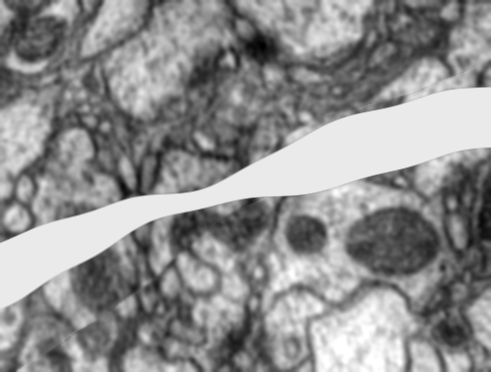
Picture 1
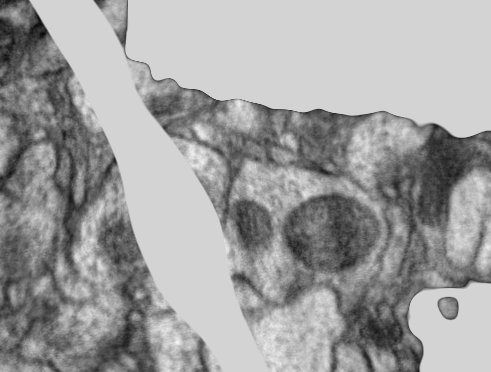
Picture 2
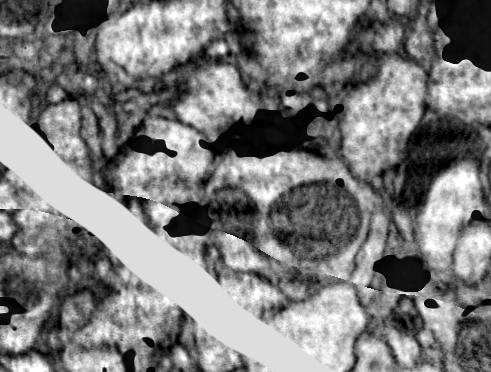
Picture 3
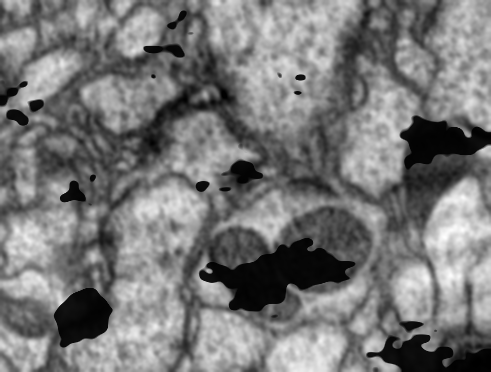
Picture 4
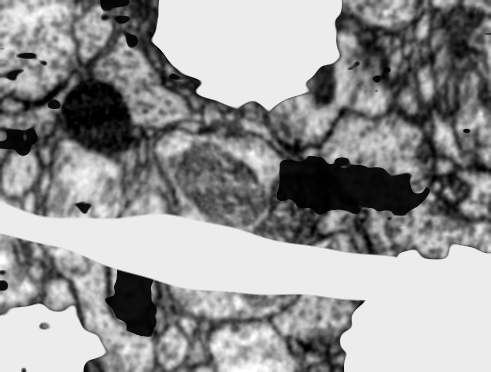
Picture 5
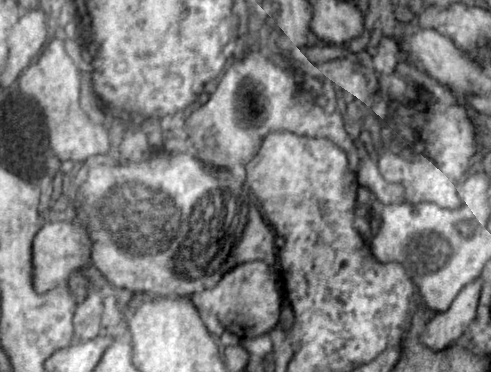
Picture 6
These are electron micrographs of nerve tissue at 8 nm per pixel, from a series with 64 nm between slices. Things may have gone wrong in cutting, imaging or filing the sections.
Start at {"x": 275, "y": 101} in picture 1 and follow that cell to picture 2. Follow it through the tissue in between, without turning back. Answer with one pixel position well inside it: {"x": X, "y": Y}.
{"x": 276, "y": 124}

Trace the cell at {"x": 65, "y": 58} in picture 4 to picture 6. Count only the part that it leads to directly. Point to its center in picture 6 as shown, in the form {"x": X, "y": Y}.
{"x": 448, "y": 65}

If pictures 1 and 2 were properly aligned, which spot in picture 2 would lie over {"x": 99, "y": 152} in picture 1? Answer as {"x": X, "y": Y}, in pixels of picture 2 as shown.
{"x": 59, "y": 169}

